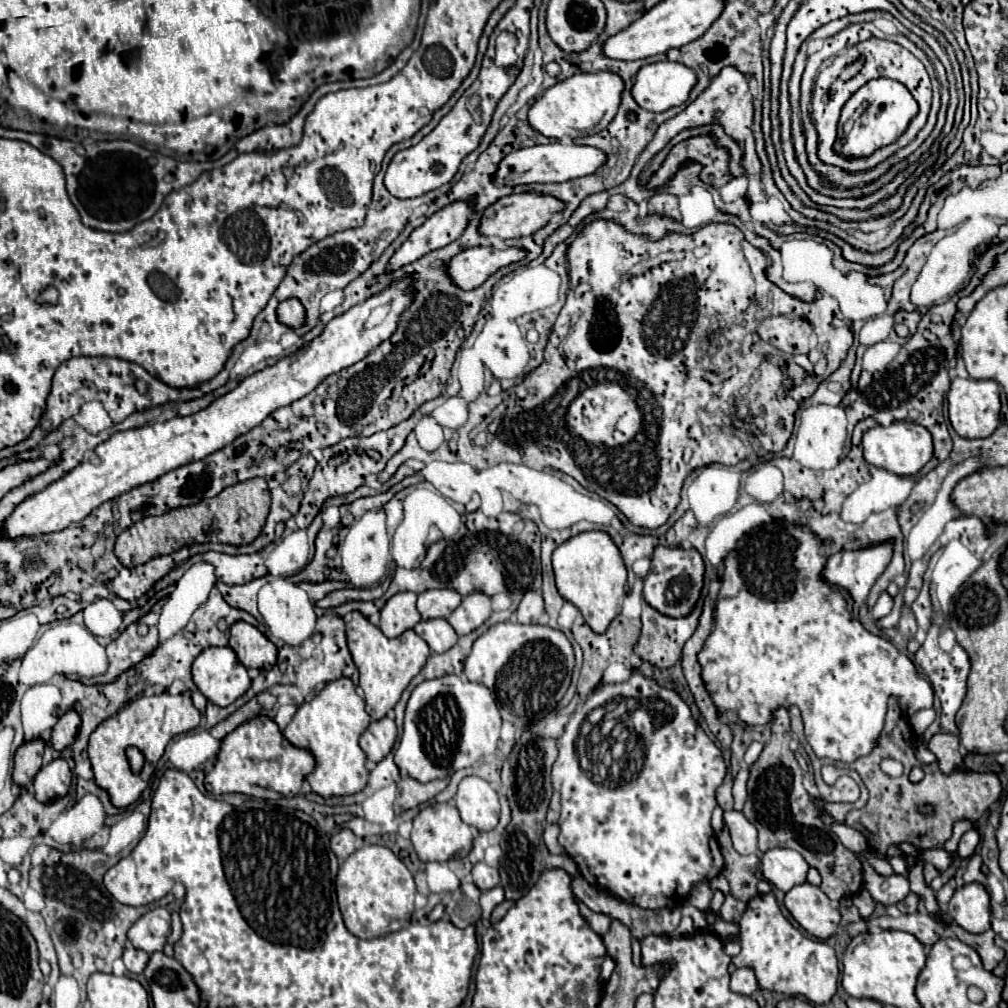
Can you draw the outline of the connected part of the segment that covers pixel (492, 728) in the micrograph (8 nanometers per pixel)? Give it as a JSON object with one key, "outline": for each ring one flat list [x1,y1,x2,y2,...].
{"outline":[[445,675,439,679,423,681,413,689,407,701,405,727,399,747,395,751,395,765,419,783,427,783,433,779,451,779,453,773,471,767,473,763,495,753,499,743,499,729,501,729,501,715,495,697,491,695,491,691,487,691,487,687,471,683,465,677,457,675]]}

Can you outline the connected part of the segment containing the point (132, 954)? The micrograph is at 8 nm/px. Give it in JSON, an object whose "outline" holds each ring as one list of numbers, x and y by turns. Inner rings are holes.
{"outline":[[131,945,125,947,123,963,125,963,125,967,127,967,131,973,143,973,147,961,149,961,149,955,147,955,145,951,139,951,139,949,131,947]]}

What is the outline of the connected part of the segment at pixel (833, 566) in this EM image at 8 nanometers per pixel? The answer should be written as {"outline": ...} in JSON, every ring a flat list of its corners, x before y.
{"outline":[[869,547,867,551,841,551,827,559,821,579,829,585,843,587,853,597,855,609,861,609,875,579,887,567,891,551,887,547]]}

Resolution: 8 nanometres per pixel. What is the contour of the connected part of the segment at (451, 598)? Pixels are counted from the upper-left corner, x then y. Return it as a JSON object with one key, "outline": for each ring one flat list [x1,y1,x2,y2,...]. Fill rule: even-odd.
{"outline":[[431,589,417,597,417,609,423,619,447,619,461,605,461,595,451,589]]}

